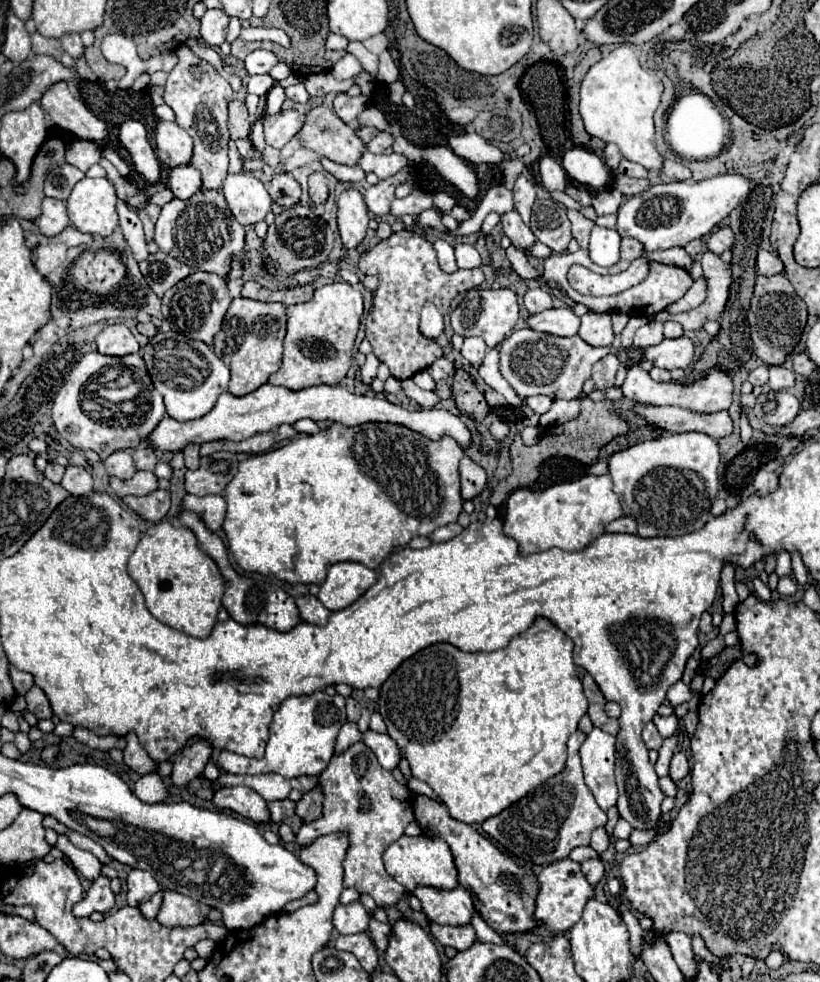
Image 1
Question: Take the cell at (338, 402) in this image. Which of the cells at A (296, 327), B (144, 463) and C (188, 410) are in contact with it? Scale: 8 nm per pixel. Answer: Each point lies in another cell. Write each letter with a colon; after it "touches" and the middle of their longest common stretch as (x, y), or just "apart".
A: touches (302, 388)
B: touches (148, 446)
C: touches (200, 416)

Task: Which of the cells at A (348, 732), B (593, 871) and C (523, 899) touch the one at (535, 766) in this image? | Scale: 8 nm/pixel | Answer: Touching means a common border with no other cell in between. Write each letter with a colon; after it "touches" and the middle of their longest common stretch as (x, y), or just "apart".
A: apart
B: apart
C: touches (454, 818)

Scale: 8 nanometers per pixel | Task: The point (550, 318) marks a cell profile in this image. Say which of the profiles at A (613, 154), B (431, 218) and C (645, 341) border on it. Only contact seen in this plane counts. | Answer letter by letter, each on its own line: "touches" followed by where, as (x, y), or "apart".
A: apart
B: apart
C: apart

